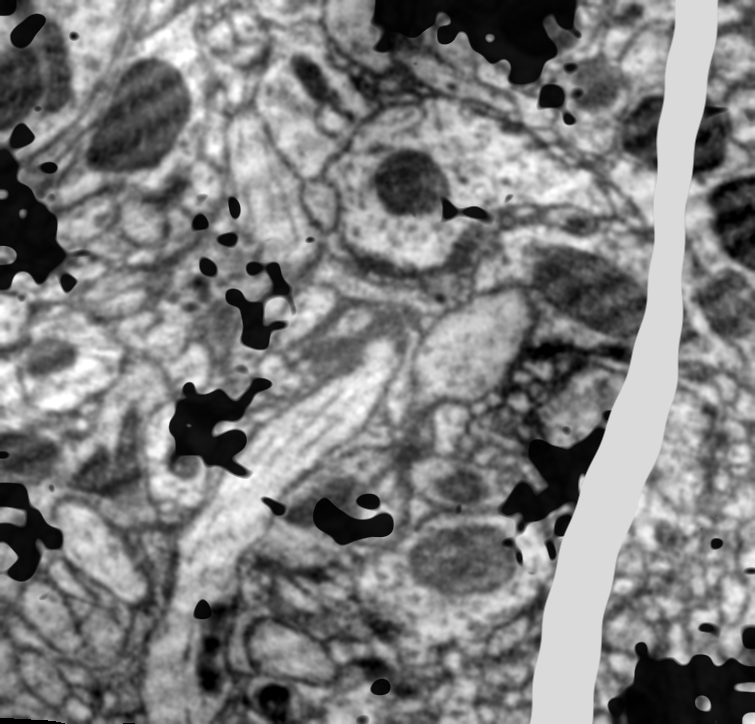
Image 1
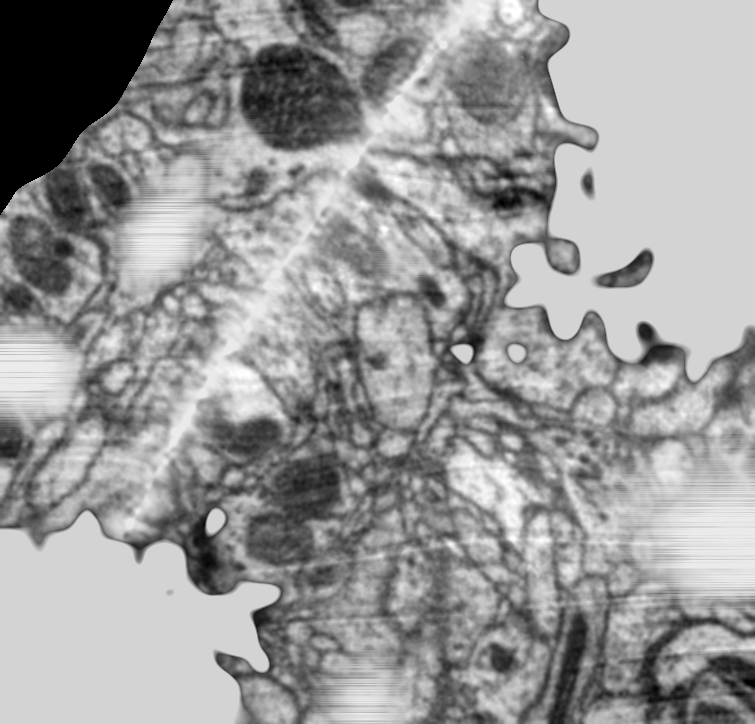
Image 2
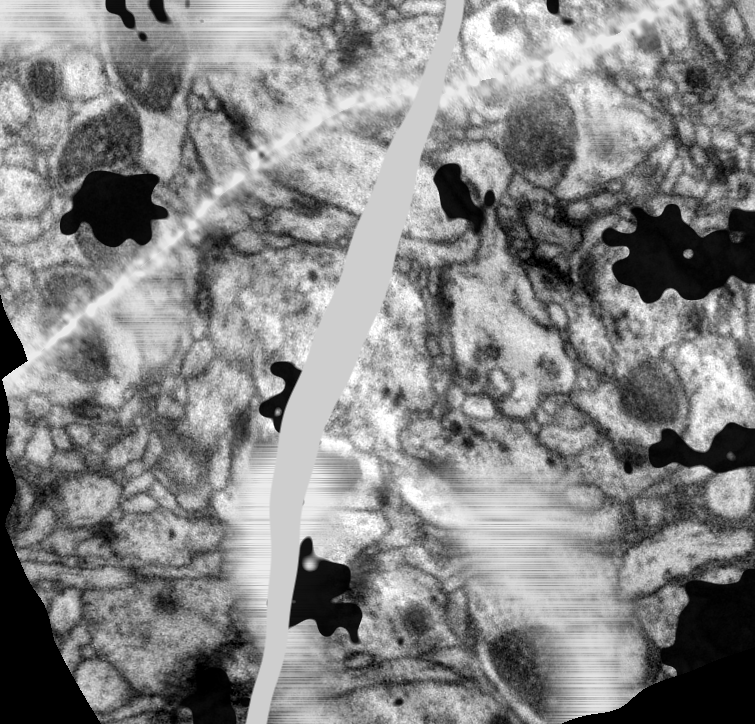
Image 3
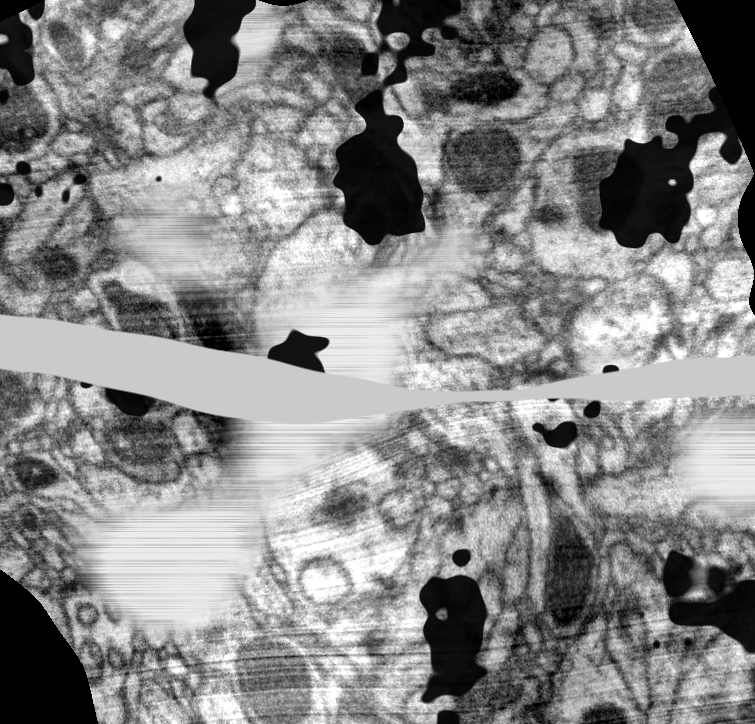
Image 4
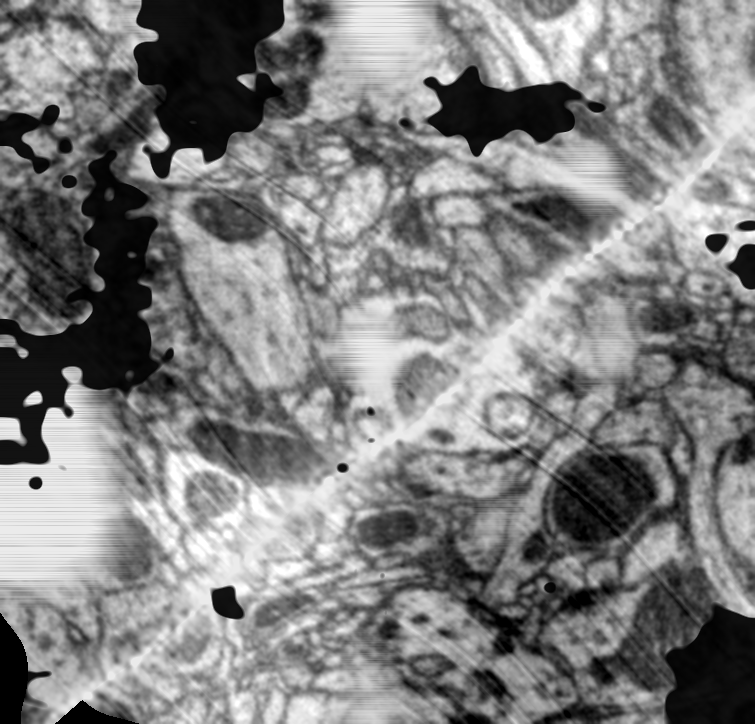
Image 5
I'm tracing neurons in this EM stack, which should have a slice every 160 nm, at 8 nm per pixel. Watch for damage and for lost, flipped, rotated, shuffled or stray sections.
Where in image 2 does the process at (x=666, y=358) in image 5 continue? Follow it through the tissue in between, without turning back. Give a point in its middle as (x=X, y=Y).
(x=625, y=578)

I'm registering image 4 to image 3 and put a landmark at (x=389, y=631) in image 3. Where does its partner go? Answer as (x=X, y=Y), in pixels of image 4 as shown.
(x=661, y=606)

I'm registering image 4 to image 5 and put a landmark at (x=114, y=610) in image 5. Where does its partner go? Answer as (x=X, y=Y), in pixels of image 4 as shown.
(x=0, y=268)

